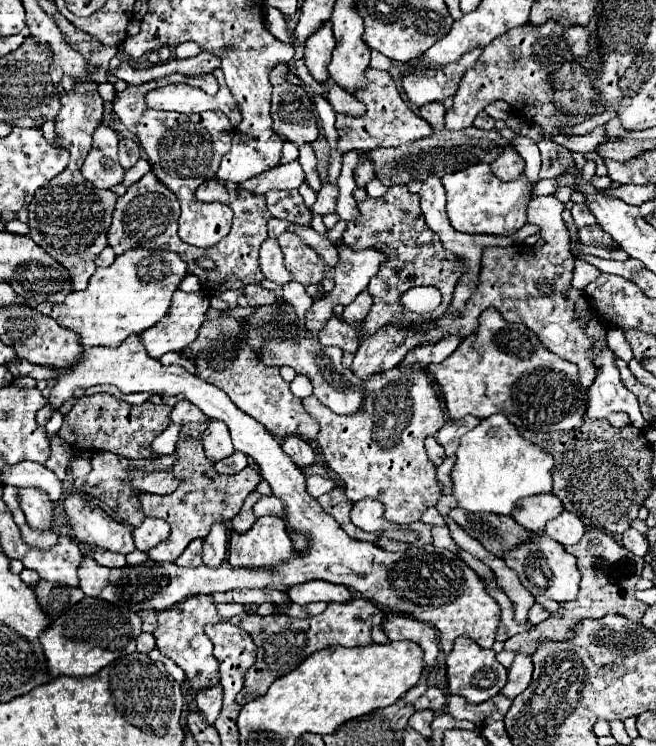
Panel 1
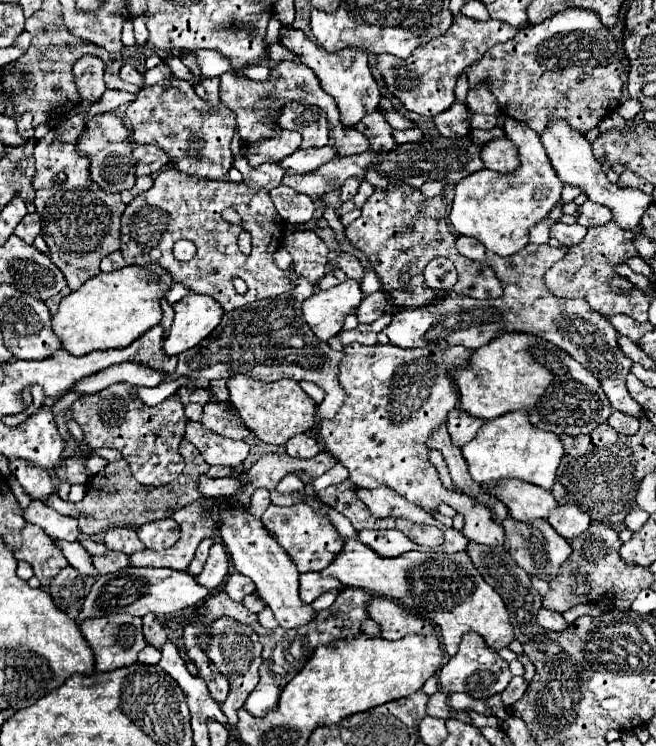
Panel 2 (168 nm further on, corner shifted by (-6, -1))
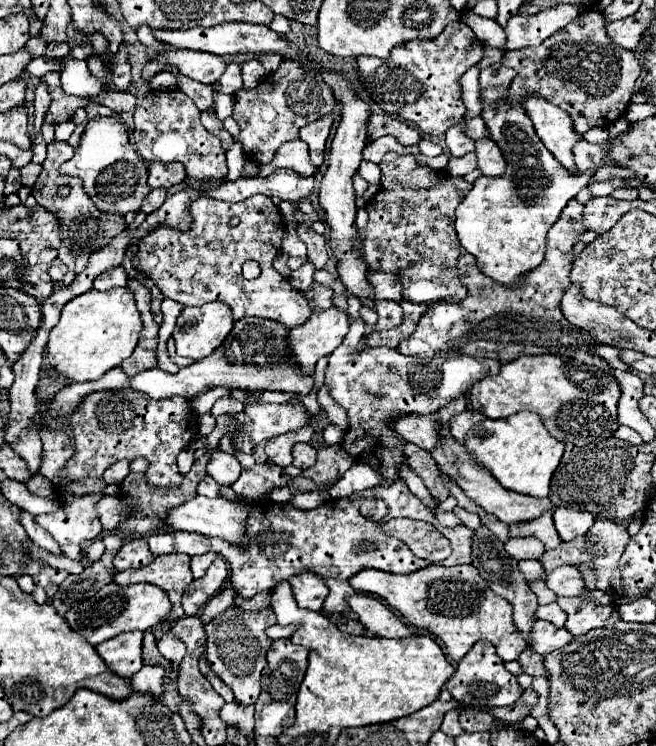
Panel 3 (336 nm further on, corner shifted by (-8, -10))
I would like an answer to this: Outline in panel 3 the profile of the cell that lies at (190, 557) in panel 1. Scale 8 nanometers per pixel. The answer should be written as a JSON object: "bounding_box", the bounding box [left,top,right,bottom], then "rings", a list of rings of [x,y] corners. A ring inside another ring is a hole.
{"bounding_box":[190,553,216,579],"rings":[[[204,553],[204,555],[192,557],[192,559],[190,559],[190,569],[192,569],[194,579],[202,577],[214,559],[216,559],[216,553]]]}

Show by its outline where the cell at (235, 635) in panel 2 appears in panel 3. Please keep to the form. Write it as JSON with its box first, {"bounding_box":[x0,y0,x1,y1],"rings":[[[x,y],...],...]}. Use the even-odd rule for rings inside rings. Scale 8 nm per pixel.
{"bounding_box":[206,605,276,705],"rings":[[[234,605],[228,611],[222,611],[206,625],[206,659],[210,669],[234,691],[234,697],[242,705],[256,703],[260,695],[260,679],[266,669],[266,651],[272,645],[272,639],[266,635],[266,629],[276,623],[272,607],[262,611],[240,611]]]}

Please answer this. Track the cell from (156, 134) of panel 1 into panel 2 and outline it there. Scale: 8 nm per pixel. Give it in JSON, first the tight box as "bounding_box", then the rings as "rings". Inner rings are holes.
{"bounding_box":[126,80,236,180],"rings":[[[182,80],[180,84],[154,84],[142,88],[136,100],[128,104],[126,118],[132,124],[136,144],[154,144],[170,154],[170,166],[186,176],[204,180],[222,180],[232,166],[230,142],[236,132],[234,112],[224,102],[210,110],[204,98],[198,98],[194,88]]]}

